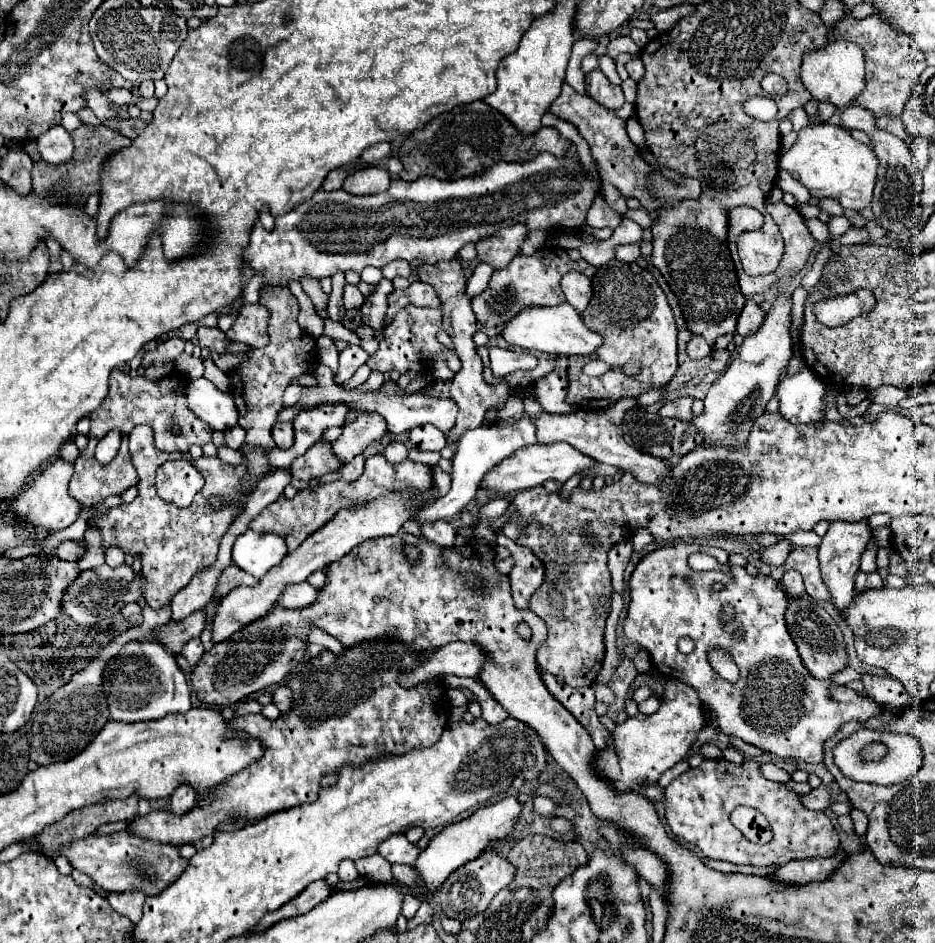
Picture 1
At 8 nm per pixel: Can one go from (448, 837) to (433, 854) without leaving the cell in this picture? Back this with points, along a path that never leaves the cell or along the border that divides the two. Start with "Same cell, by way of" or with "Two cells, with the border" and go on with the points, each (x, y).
Same cell, by way of (441, 846)

